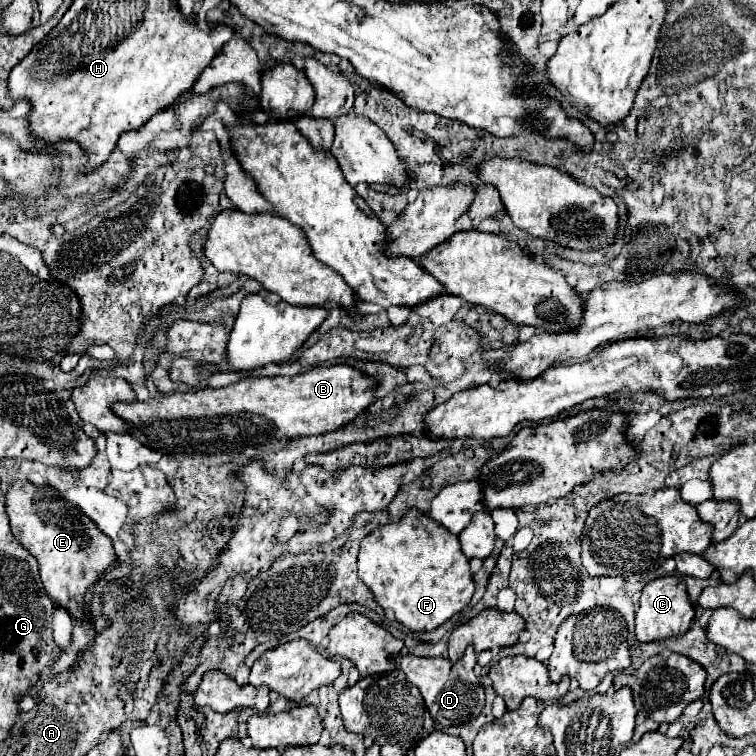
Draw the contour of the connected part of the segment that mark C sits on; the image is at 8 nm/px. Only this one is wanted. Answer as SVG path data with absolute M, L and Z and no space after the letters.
M665 576L649 582L639 600L639 610L635 616L635 638L639 642L657 642L673 636L681 636L689 630L691 620L695 618L695 604L687 596L685 582L675 576Z

